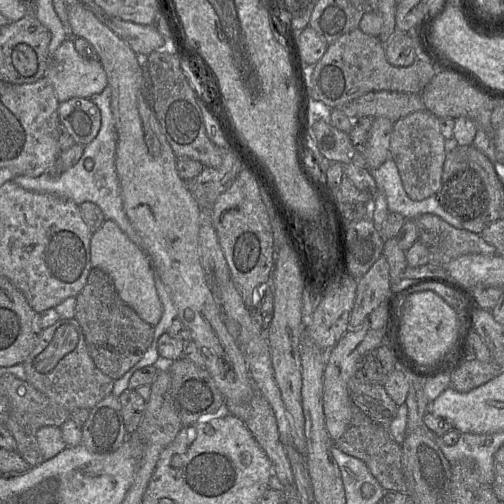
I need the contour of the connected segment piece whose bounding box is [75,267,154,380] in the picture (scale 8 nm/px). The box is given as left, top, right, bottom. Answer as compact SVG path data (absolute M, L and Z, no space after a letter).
M92 267L83 289L76 296L75 318L83 331L95 366L113 380L137 364L153 340L154 326L142 320L117 294L110 277Z

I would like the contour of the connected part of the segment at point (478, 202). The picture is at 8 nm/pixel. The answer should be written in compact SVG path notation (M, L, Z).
M470 167L442 184L436 197L442 208L461 220L480 217L488 207L488 195L479 175Z

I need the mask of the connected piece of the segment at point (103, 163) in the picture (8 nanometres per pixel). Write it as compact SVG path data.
M109 85L101 93L89 98L100 110L101 126L94 140L84 146L83 154L74 166L62 172L58 177L51 177L48 173L37 177L16 175L12 181L26 190L54 194L69 199L77 205L86 201L95 203L101 209L105 219L114 221L133 243L142 248L141 238L132 227L123 207L121 187L115 166L117 141L111 98L112 90Z

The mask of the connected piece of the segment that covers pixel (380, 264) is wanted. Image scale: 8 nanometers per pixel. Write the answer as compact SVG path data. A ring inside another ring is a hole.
M381 255L371 268L358 279L356 299L350 313L349 329L358 329L377 307L381 305L392 290L389 264Z

